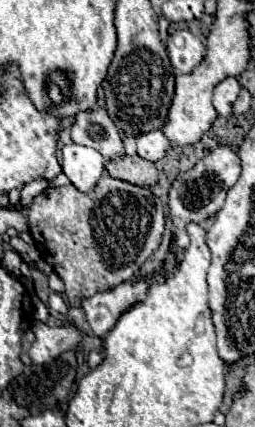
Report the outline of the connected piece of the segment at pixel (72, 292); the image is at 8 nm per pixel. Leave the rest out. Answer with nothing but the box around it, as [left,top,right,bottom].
[29,173,165,307]

